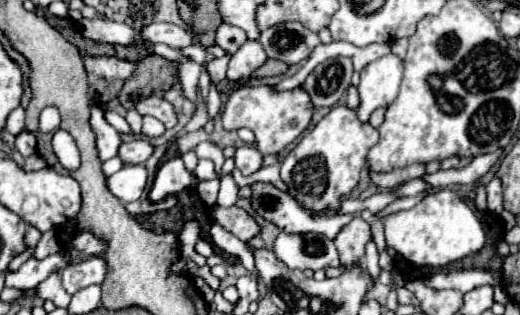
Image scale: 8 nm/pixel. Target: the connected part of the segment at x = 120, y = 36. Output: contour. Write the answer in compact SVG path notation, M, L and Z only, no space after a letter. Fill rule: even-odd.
M81 20L83 26L83 36L95 40L95 42L109 42L109 44L123 44L123 46L151 46L151 44L141 44L141 40L133 40L133 30L127 24L119 24L113 20Z

